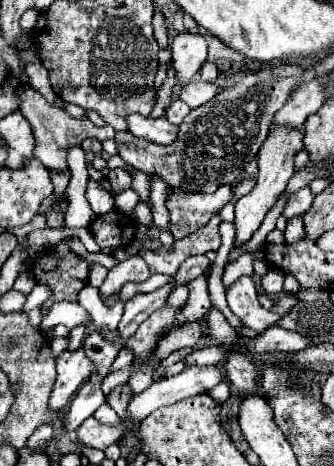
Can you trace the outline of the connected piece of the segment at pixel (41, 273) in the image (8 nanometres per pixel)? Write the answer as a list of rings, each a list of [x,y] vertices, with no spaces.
[[[60,242],[58,246],[50,248],[44,258],[30,264],[30,270],[36,282],[50,284],[54,290],[52,298],[42,306],[42,310],[46,312],[58,300],[76,300],[78,290],[88,282],[90,264],[72,254],[68,246]]]

